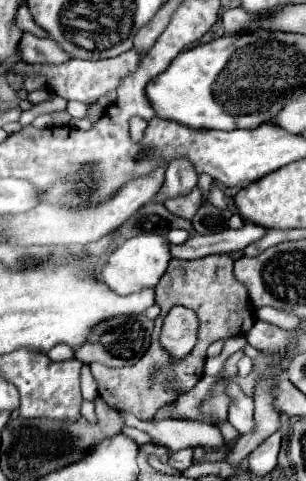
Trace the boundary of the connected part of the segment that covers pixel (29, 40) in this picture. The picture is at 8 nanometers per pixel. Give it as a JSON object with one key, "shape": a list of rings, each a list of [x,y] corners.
{"shape":[[[24,34],[20,42],[20,60],[28,64],[62,64],[70,60],[70,54],[66,54],[52,38]]]}

